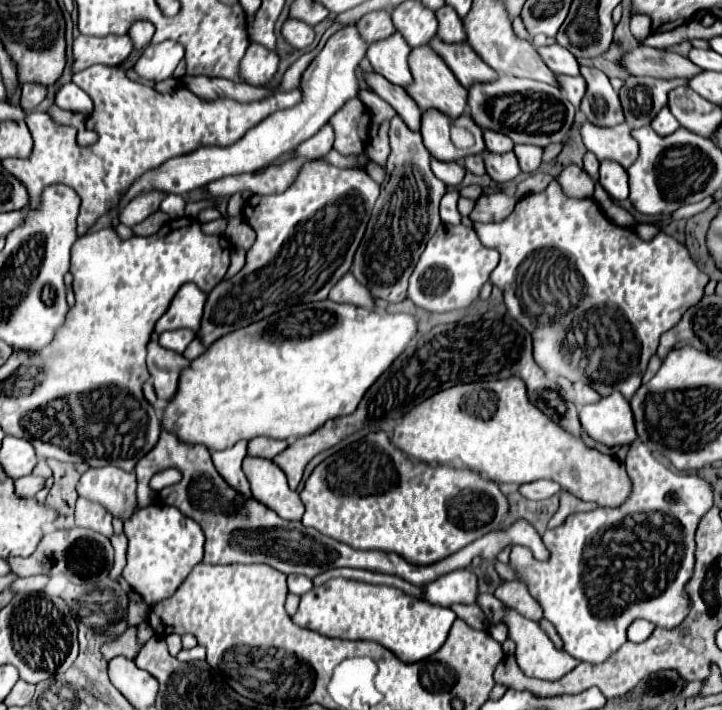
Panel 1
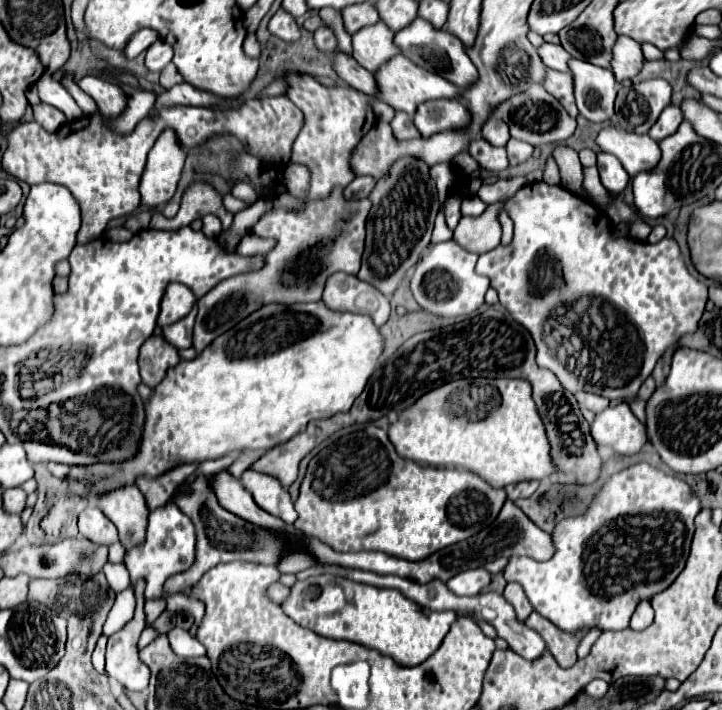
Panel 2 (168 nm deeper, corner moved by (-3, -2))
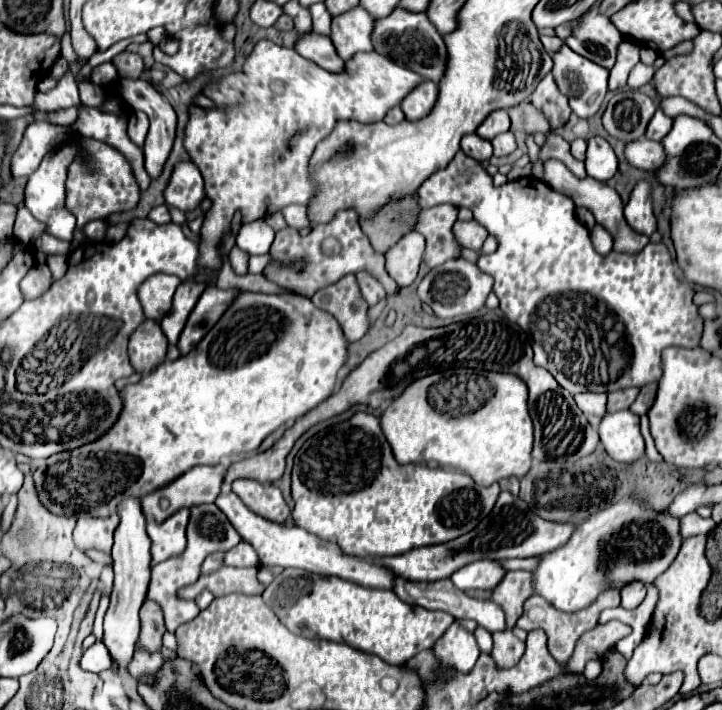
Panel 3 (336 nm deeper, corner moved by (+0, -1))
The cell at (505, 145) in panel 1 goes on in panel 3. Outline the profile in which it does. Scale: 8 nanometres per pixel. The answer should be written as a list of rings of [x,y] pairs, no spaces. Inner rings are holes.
[[[500,109],[500,111],[496,111],[496,113],[490,113],[490,115],[484,119],[484,123],[480,125],[480,129],[478,129],[476,133],[478,133],[480,137],[492,141],[498,133],[504,133],[504,131],[508,131],[508,129],[510,129],[510,117],[508,117],[508,113],[506,113],[504,109]]]

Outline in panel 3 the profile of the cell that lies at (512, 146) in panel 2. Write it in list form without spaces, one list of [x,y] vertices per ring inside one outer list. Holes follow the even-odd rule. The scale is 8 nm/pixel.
[[[506,131],[506,133],[500,133],[494,141],[494,157],[506,157],[510,155],[512,151],[516,151],[516,139],[514,139],[514,133],[512,131]]]

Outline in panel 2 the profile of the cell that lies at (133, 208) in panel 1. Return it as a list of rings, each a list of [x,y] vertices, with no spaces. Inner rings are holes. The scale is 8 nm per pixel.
[[[165,130],[149,152],[147,166],[141,178],[141,200],[145,206],[159,208],[167,204],[177,188],[185,162],[185,150],[179,146],[173,130]]]

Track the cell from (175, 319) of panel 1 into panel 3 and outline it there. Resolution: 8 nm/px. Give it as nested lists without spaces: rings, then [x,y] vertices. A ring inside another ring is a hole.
[[[152,275],[144,285],[140,285],[140,303],[144,307],[144,315],[152,321],[160,321],[170,309],[172,299],[182,281],[174,275]]]

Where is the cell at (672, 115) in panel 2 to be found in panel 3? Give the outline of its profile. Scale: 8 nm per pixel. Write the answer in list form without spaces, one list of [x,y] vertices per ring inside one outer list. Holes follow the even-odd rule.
[[[658,107],[658,111],[654,113],[652,121],[648,123],[646,137],[652,139],[652,141],[662,141],[662,139],[666,137],[666,133],[672,129],[672,123],[674,123],[674,119],[668,117],[668,115]]]

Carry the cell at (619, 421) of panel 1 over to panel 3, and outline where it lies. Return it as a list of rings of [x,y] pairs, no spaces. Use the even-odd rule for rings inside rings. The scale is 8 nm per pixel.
[[[630,409],[606,413],[598,425],[600,441],[606,453],[622,463],[632,463],[644,455],[640,419]]]

